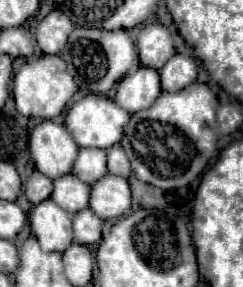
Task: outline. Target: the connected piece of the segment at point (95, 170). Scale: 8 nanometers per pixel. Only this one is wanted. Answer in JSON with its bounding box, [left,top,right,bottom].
[73,148,107,184]

